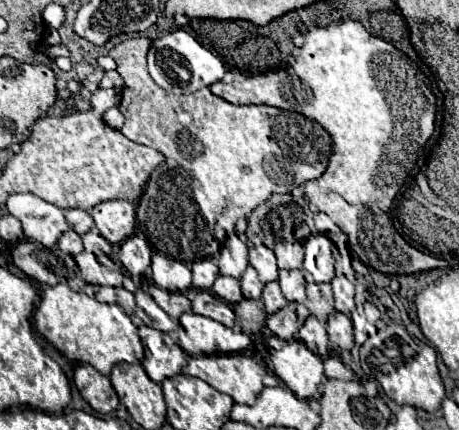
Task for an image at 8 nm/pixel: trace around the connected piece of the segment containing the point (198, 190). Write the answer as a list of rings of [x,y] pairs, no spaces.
[[[127,38],[109,50],[109,56],[117,62],[117,72],[123,78],[123,100],[119,104],[121,114],[125,116],[123,134],[139,144],[151,146],[165,156],[165,162],[159,164],[143,190],[143,196],[137,206],[139,228],[149,240],[149,244],[171,258],[181,262],[195,262],[201,258],[213,258],[219,252],[219,246],[207,244],[207,222],[201,214],[201,208],[223,208],[221,230],[233,228],[237,218],[247,218],[265,198],[271,194],[287,194],[295,186],[315,180],[325,172],[331,154],[329,134],[313,120],[273,106],[235,106],[227,100],[215,96],[209,88],[201,88],[195,94],[169,94],[153,82],[147,72],[147,52],[151,38]]]

